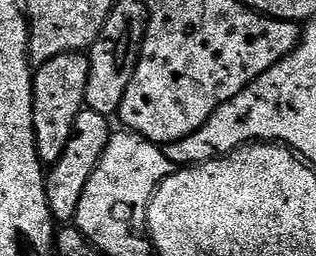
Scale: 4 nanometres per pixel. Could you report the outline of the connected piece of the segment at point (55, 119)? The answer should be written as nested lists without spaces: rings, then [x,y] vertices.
[[[87,53],[63,54],[54,56],[54,60],[39,63],[32,79],[32,115],[34,116],[34,136],[38,156],[45,167],[51,168],[55,162],[66,152],[66,144],[72,135],[74,120],[78,120],[81,110],[85,109],[86,80],[90,76],[90,64]]]

